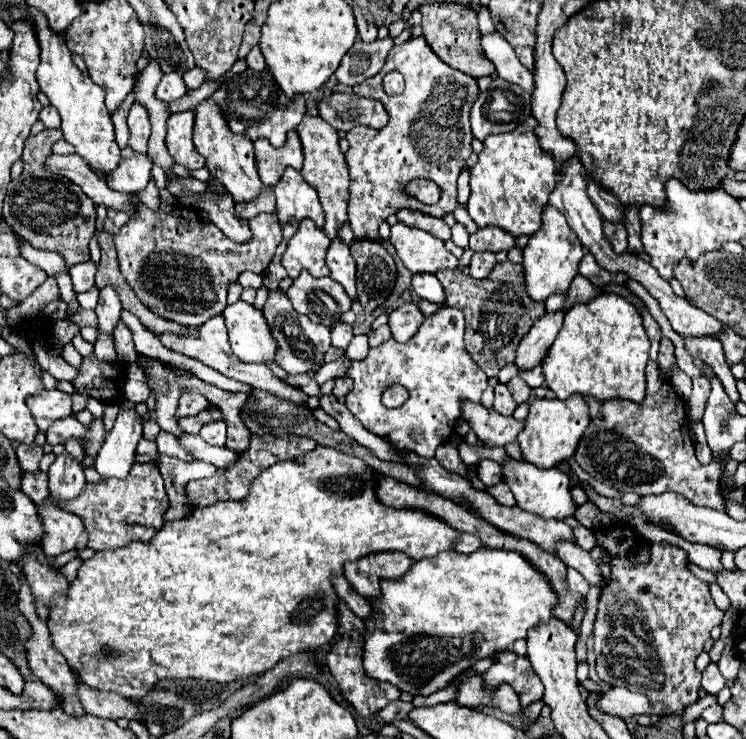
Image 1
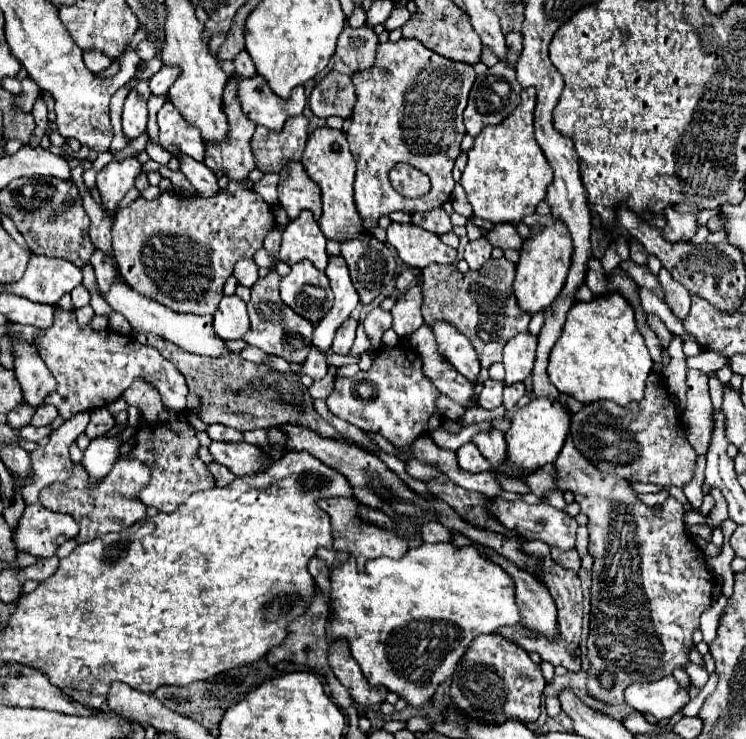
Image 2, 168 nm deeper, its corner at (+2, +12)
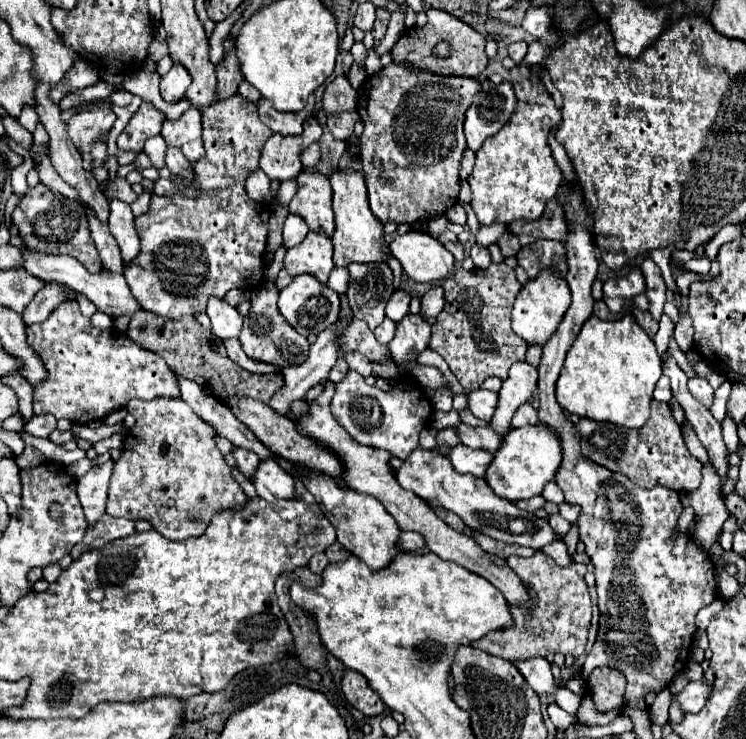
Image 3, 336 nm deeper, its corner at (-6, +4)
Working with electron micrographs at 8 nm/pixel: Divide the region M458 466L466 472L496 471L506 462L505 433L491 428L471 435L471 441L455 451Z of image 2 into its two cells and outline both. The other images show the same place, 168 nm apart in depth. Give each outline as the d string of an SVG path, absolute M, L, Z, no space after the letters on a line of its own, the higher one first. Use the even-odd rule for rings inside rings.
M491 428L485 432L471 435L471 442L478 447L478 450L490 462L493 471L506 462L505 433L501 430Z
M471 441L463 444L455 451L458 466L466 472L478 473L485 471L493 471L493 468L487 458L482 456L478 447Z

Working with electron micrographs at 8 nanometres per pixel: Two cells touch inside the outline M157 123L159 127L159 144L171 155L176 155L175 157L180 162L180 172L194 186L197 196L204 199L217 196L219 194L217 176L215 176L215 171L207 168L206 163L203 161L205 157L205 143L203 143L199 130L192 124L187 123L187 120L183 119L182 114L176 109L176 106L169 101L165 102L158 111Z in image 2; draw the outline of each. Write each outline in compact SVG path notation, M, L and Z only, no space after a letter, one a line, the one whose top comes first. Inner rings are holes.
M165 102L157 113L159 144L171 155L187 155L200 162L205 157L205 143L199 130L183 119L172 102Z
M176 155L180 162L180 172L190 181L197 191L197 196L204 199L212 198L219 194L219 185L215 171L206 167L204 161L196 161L191 156Z

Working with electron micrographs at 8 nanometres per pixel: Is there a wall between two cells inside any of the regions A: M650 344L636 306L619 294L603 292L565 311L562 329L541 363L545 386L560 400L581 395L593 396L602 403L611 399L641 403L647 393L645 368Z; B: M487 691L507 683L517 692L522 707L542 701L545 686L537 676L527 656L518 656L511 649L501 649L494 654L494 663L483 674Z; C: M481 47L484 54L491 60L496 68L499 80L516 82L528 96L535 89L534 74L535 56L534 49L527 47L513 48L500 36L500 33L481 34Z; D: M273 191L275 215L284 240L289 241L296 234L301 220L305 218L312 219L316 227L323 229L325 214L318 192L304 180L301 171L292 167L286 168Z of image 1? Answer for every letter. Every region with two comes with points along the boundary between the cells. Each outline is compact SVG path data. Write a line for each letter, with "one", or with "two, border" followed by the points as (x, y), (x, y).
A: one
B: one
C: two, border (515, 49), (514, 52), (519, 61), (532, 71)
D: one

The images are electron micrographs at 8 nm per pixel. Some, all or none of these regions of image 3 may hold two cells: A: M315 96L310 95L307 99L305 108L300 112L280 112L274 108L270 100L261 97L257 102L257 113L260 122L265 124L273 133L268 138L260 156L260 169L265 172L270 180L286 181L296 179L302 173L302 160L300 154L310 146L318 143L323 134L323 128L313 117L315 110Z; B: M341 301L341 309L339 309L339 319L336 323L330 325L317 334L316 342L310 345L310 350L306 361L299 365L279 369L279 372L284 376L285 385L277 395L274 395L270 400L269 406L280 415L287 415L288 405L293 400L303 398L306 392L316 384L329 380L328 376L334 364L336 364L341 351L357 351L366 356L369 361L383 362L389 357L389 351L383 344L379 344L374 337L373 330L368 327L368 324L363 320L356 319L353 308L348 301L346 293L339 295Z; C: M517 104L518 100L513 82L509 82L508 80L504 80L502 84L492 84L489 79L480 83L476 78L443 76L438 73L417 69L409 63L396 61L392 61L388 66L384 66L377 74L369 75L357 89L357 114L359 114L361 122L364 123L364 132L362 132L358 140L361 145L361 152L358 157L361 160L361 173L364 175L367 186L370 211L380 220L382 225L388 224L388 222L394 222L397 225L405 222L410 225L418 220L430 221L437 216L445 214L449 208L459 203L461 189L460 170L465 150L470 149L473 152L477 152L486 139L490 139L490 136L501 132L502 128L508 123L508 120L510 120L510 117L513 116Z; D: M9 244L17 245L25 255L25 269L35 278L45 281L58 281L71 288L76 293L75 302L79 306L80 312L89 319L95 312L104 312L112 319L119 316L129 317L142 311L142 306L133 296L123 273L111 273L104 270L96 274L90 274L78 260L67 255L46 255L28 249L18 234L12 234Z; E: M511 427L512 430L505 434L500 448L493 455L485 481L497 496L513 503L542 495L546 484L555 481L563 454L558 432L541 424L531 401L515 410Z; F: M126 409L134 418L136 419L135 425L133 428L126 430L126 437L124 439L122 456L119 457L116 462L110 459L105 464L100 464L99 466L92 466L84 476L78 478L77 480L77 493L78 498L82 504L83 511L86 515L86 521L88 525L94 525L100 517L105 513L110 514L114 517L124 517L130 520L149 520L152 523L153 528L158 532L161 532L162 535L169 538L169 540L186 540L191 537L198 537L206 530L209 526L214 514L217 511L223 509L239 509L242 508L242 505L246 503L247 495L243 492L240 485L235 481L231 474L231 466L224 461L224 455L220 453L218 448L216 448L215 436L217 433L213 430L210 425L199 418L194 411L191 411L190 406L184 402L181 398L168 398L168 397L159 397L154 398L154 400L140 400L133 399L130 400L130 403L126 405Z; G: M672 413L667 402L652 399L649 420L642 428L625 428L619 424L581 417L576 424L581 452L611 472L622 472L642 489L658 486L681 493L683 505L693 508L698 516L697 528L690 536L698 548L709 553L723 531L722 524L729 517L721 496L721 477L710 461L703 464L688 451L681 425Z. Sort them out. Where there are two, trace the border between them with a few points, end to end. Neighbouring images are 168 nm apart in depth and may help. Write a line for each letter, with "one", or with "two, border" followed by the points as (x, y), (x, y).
A: two, border (312, 116), (303, 122), (302, 130), (298, 134), (273, 133)
B: two, border (355, 317), (341, 333), (339, 341), (339, 348), (341, 350)
C: two, border (481, 83), (479, 90), (473, 96), (471, 103), (465, 111), (463, 133), (467, 148)
D: two, border (76, 295), (85, 295), (95, 305), (97, 310)
E: two, border (538, 420), (536, 423), (521, 425), (512, 429)
F: two, border (115, 462), (108, 485), (105, 512)
G: two, border (703, 464), (701, 469), (702, 479), (699, 485), (695, 489), (681, 494)

